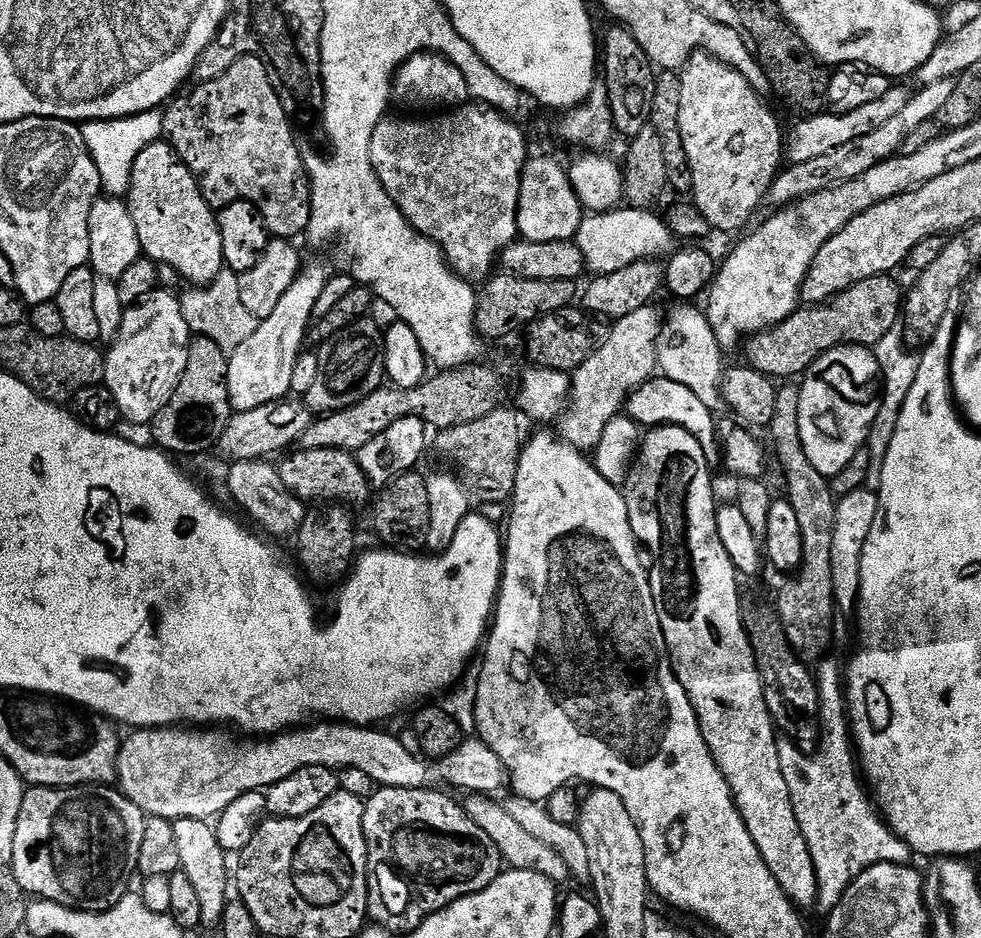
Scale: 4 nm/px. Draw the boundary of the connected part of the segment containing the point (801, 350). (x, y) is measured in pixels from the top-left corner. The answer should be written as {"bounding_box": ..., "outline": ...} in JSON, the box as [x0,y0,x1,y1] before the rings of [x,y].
{"bounding_box":[747,274,902,378],"outline":[[[888,274],[866,278],[826,304],[797,307],[790,318],[759,333],[751,341],[747,363],[773,378],[800,378],[822,354],[841,348],[843,344],[875,346],[902,320],[902,288],[900,292],[892,279]]]}

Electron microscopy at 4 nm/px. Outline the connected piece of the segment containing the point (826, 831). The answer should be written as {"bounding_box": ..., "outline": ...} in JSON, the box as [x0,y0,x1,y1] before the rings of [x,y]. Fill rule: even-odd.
{"bounding_box":[777,658,914,910],"outline":[[[824,658],[815,669],[816,689],[820,699],[820,747],[809,754],[798,750],[794,742],[787,738],[777,739],[778,758],[782,762],[782,778],[790,786],[790,802],[794,802],[794,814],[802,834],[806,834],[806,846],[810,846],[810,858],[814,858],[814,870],[818,874],[819,907],[824,910],[835,908],[836,903],[846,894],[857,878],[870,866],[879,864],[908,864],[914,853],[901,836],[888,827],[887,820],[870,799],[854,755],[854,732],[850,727],[850,717],[846,707],[846,680],[842,675],[842,664]]]}

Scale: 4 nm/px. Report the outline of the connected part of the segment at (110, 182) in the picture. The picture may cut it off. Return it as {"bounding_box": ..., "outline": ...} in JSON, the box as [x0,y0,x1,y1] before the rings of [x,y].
{"bounding_box":[83,110,164,198],"outline":[[[153,110],[139,112],[133,116],[123,116],[117,120],[89,120],[83,125],[84,141],[94,158],[94,166],[98,166],[101,189],[109,197],[120,198],[132,185],[134,162],[138,162],[138,154],[146,150],[146,146],[157,143],[164,135],[163,111]]]}

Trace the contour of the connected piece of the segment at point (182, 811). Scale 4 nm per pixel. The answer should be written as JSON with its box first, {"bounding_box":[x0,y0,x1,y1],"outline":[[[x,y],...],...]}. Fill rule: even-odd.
{"bounding_box":[116,722,434,822],"outline":[[[316,722],[311,726],[301,727],[299,730],[289,730],[283,734],[277,734],[271,738],[261,739],[259,742],[252,742],[256,744],[235,744],[230,737],[227,736],[227,731],[224,730],[193,730],[188,726],[173,726],[170,728],[138,728],[129,731],[123,737],[120,745],[120,758],[116,765],[116,772],[118,775],[118,788],[123,792],[124,797],[130,802],[134,802],[134,806],[138,806],[144,811],[145,817],[157,816],[163,820],[171,820],[173,822],[178,820],[185,820],[186,818],[194,818],[195,820],[211,821],[213,818],[219,817],[221,812],[226,810],[226,806],[230,806],[230,802],[234,802],[242,794],[247,792],[259,792],[272,788],[278,782],[282,782],[282,778],[290,778],[290,774],[295,774],[297,770],[302,770],[306,766],[326,766],[333,770],[341,770],[343,768],[357,768],[363,773],[370,776],[376,786],[382,788],[427,788],[433,783],[434,772],[430,767],[429,761],[423,755],[411,752],[402,741],[396,736],[391,736],[388,732],[380,732],[379,727],[376,726],[361,726],[359,724],[346,724],[343,722]]]}

